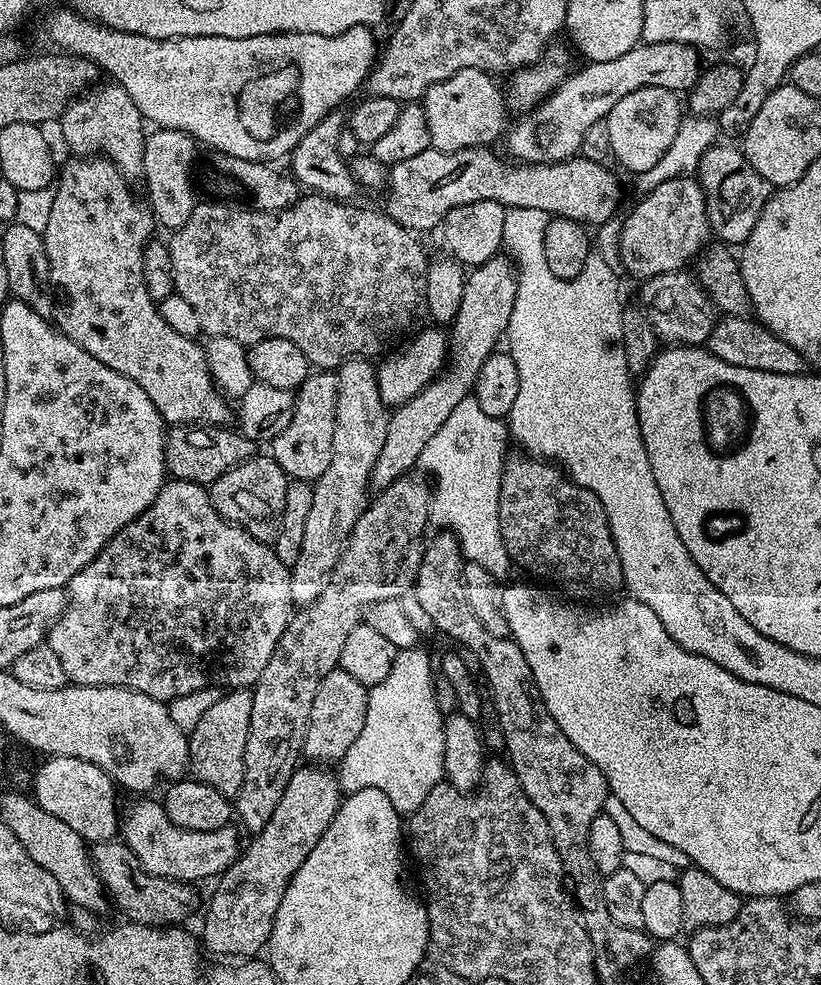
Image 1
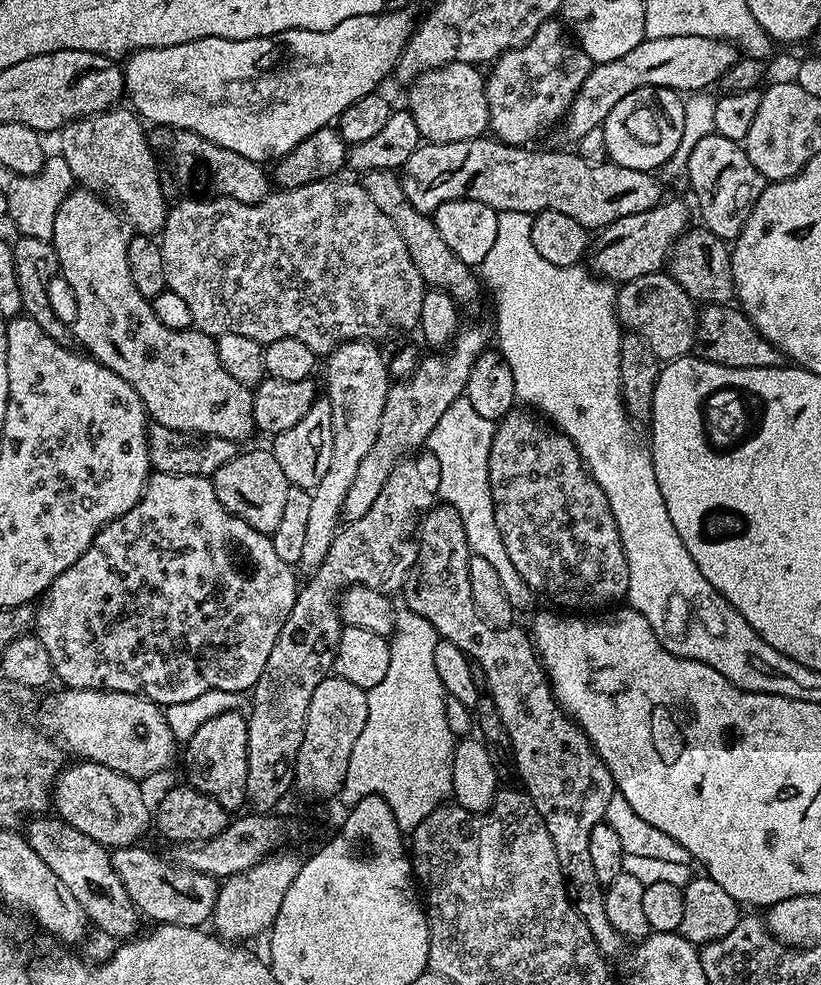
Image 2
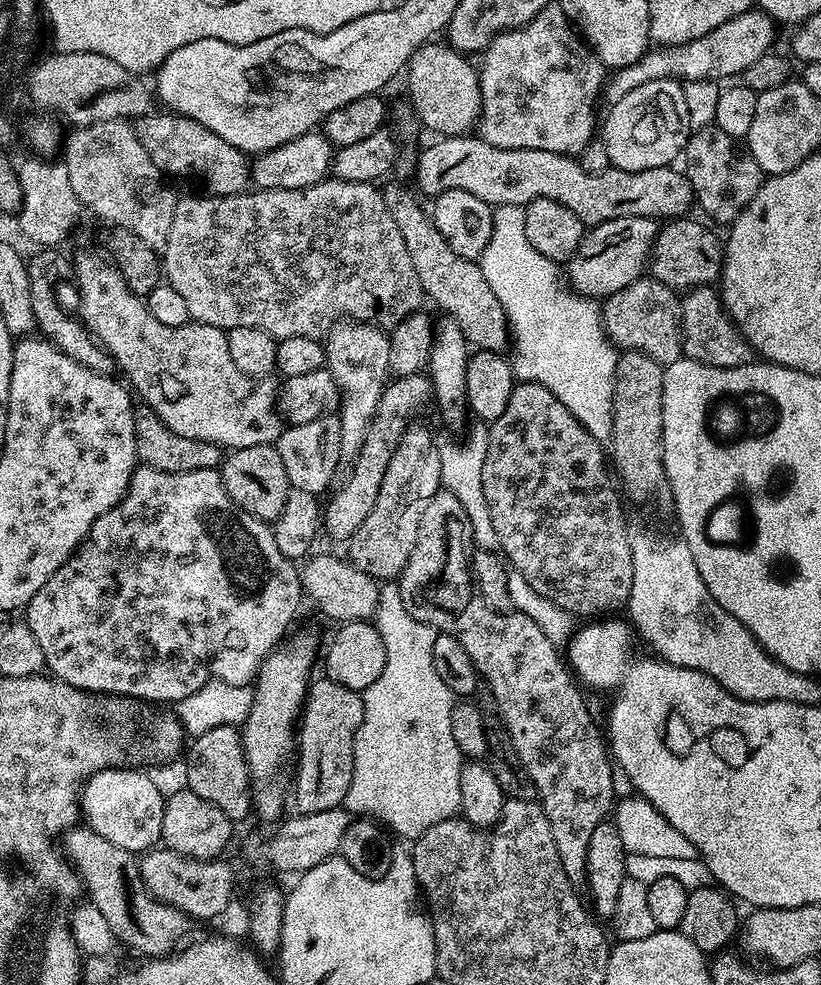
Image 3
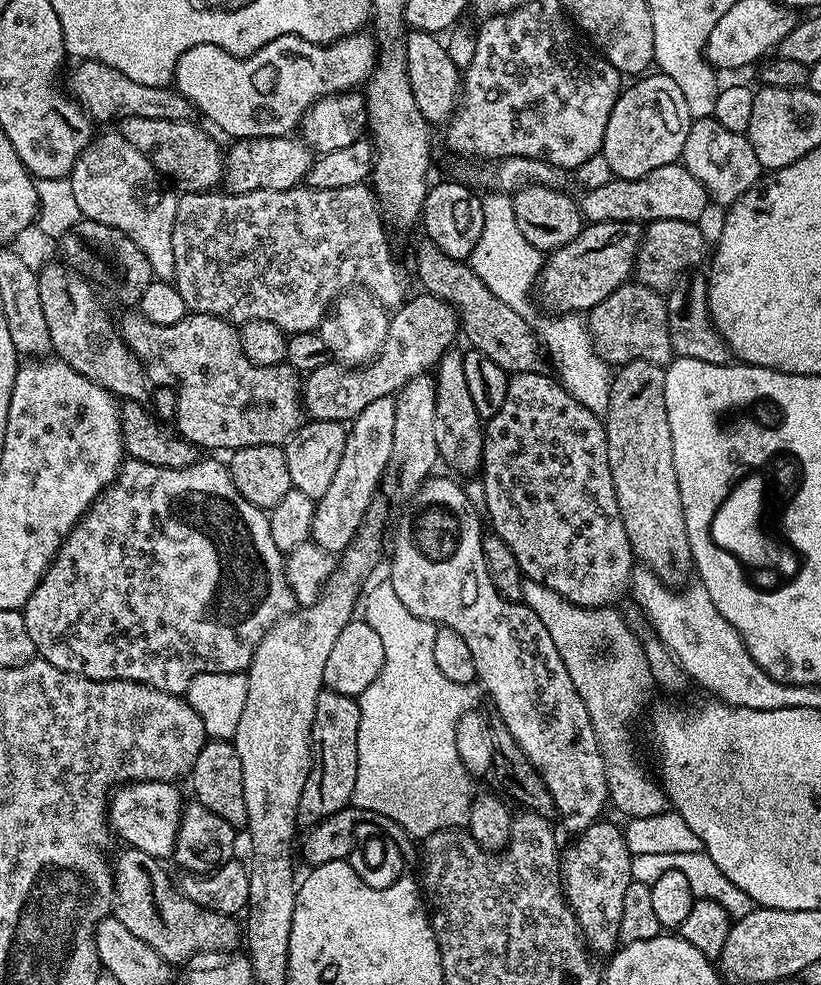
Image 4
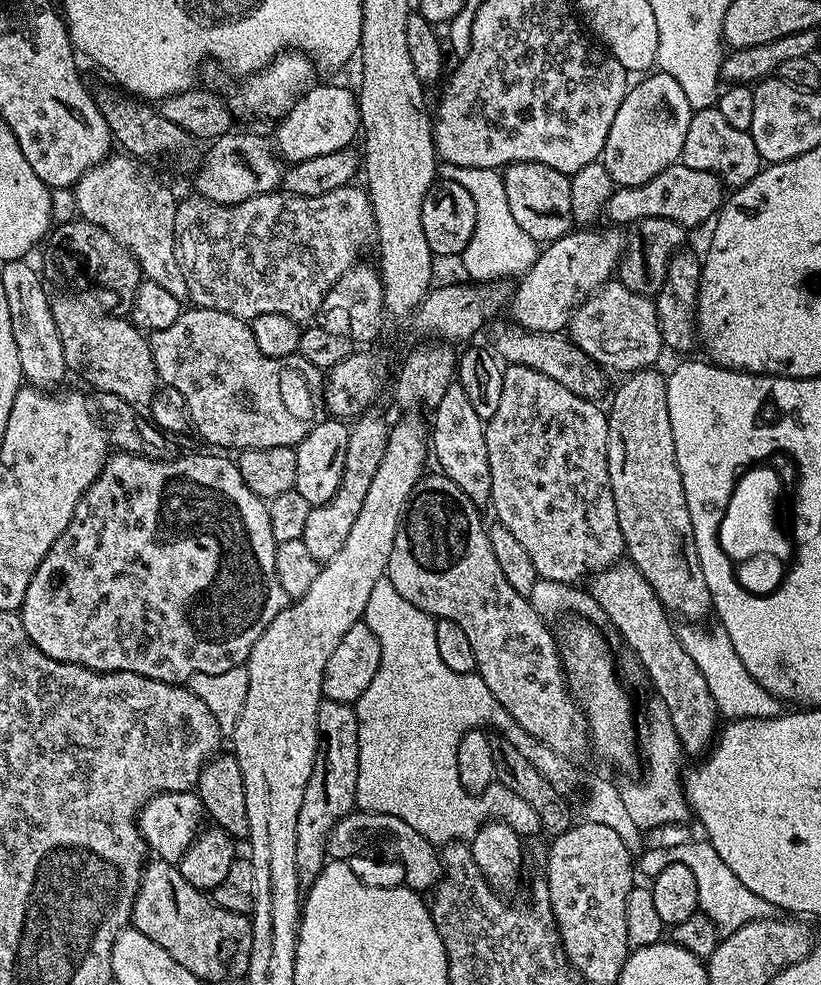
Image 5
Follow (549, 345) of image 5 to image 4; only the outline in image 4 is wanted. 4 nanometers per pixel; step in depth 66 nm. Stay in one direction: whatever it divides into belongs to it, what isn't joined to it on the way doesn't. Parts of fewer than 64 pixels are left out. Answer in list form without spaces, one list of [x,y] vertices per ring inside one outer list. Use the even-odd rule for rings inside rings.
[[[427,238],[421,239],[421,241],[416,248],[416,276],[420,279],[421,286],[424,287],[421,289],[427,295],[442,298],[455,308],[463,339],[465,336],[472,343],[469,345],[475,351],[486,354],[486,358],[490,358],[490,362],[498,362],[498,366],[502,366],[504,371],[509,374],[541,371],[540,356],[542,357],[542,352],[538,347],[538,340],[533,329],[524,321],[525,317],[510,306],[506,306],[506,302],[499,300],[482,282],[482,278],[478,278],[478,274],[474,274],[471,263],[455,260],[442,254],[442,250],[438,250],[438,246],[434,246],[432,241]]]

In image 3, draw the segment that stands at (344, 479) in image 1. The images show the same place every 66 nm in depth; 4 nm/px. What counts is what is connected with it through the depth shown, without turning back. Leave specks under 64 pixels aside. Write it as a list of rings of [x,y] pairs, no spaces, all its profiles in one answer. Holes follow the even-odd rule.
[[[344,322],[333,326],[323,341],[326,367],[340,392],[340,454],[348,462],[356,459],[366,438],[366,430],[376,413],[380,395],[390,380],[390,342],[388,336],[379,331],[383,332],[368,322]]]

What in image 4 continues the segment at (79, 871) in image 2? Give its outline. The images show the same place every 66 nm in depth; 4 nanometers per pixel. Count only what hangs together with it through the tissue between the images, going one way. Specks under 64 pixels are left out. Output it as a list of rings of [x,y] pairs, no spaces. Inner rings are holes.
[[[125,847],[116,860],[116,919],[142,938],[152,949],[173,966],[191,958],[195,952],[224,952],[232,954],[242,944],[242,928],[231,915],[211,912],[186,898],[179,887],[168,877],[161,861],[137,848]]]

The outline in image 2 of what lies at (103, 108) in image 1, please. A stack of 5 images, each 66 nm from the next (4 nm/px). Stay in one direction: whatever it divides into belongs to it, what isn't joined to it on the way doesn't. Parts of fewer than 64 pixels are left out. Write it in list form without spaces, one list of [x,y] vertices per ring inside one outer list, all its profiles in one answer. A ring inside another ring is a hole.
[[[131,107],[107,108],[105,112],[82,120],[72,120],[59,129],[58,152],[70,166],[77,185],[106,194],[137,233],[156,234],[163,229],[170,204],[164,201],[164,188],[156,169],[157,153],[143,127],[145,125]]]

